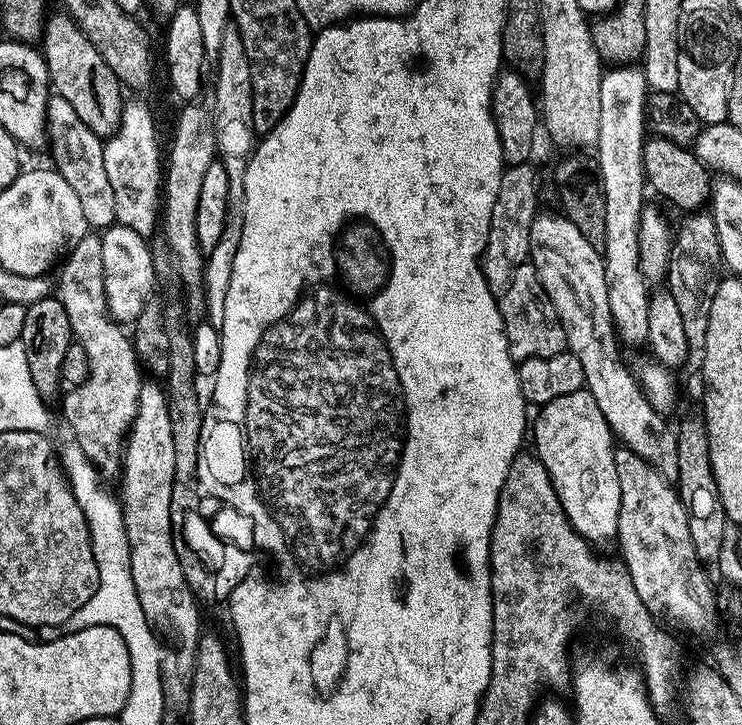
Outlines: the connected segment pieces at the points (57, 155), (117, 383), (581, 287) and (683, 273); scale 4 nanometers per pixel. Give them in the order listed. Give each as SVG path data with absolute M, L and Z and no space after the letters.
M53 95L48 101L47 143L52 144L52 156L56 159L54 168L60 172L67 185L78 194L79 204L86 214L89 229L103 230L116 223L114 210L114 190L110 190L110 178L106 178L106 162L104 161L104 140L74 114L74 106L66 102L66 98Z
M88 234L74 248L68 252L63 261L64 269L60 272L60 286L58 282L58 298L62 306L66 306L66 318L70 318L70 326L73 330L80 328L96 328L96 345L88 348L88 377L76 385L67 389L64 396L64 420L72 431L71 439L90 458L105 481L115 481L120 475L122 457L124 455L124 442L131 428L136 411L138 410L138 394L142 383L142 368L136 359L136 351L132 348L132 342L127 331L124 332L119 323L108 315L106 306L106 294L104 293L104 279L102 278L102 242L100 236Z
M552 210L541 211L533 218L530 226L530 262L558 314L558 318L564 327L567 351L572 352L578 362L582 362L584 371L584 387L590 394L594 394L594 402L598 402L598 410L606 418L606 422L612 427L613 437L618 438L623 447L628 448L642 462L650 462L670 482L678 478L678 438L677 429L668 425L665 413L654 410L646 398L646 394L640 389L640 381L628 370L620 358L621 343L616 335L616 327L612 325L612 315L610 314L610 298L608 297L608 287L606 286L606 274L604 273L604 258L601 249L590 246L586 242L586 237L582 235L582 230L574 226L567 216L557 214Z
M711 211L690 212L683 219L680 229L677 227L674 232L666 290L674 298L674 303L678 306L679 317L682 318L682 327L688 343L687 367L700 370L704 366L706 329L710 327L710 302L716 293L718 277L721 275L719 272L722 271L722 261L718 230L715 229Z

